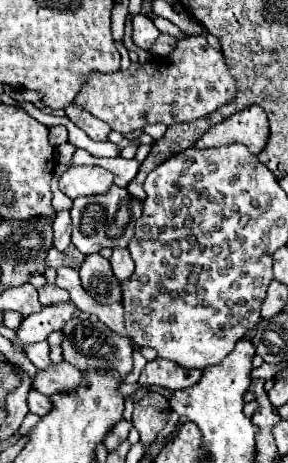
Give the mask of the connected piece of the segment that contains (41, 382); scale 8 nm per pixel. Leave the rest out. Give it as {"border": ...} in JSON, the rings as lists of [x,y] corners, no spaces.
{"border":[[[64,361],[60,365],[50,365],[50,369],[46,371],[38,371],[32,387],[44,395],[74,393],[78,389],[80,379],[82,373]]]}

